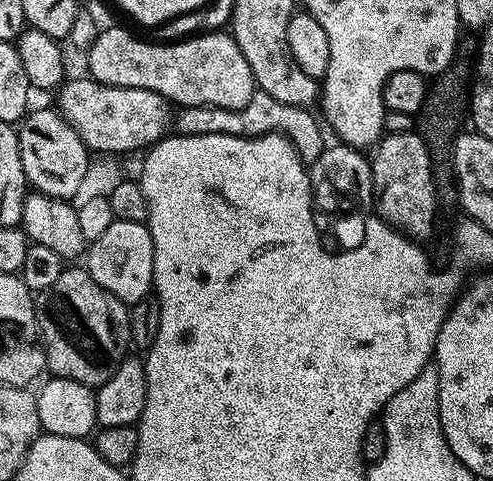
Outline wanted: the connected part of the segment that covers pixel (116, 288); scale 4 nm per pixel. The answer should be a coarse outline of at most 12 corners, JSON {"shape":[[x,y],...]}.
{"shape":[[117,219],[86,251],[86,269],[129,305],[153,290],[145,224]]}

